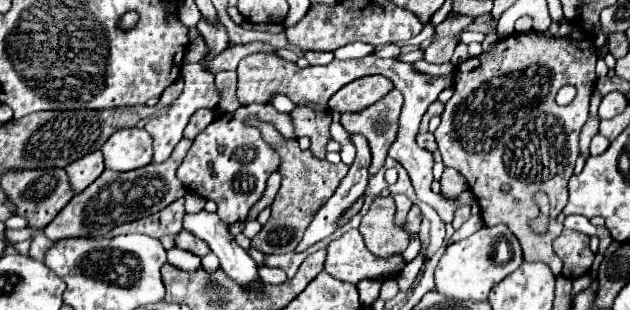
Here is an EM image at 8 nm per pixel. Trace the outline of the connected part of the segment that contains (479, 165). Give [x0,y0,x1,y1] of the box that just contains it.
[434,18,598,276]

